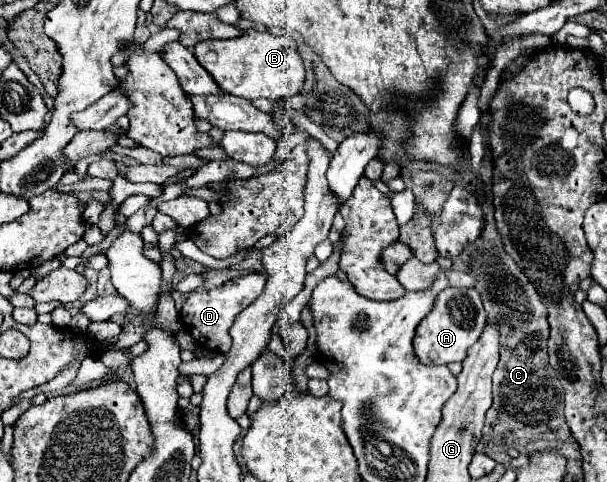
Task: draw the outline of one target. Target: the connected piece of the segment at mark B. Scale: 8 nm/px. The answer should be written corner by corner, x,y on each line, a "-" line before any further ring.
248,29
236,39
200,41
194,45
194,57
212,75
222,93
244,97
248,101
260,97
268,101
286,99
296,95
304,85
304,63
298,55
296,41
288,35
258,33

